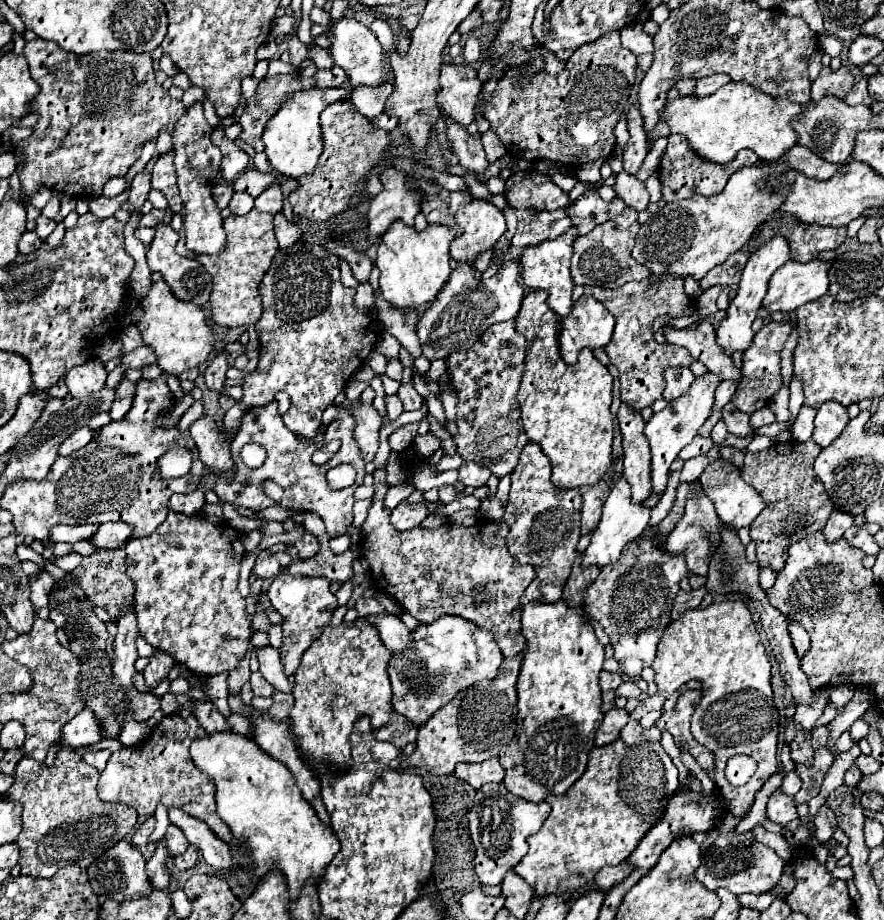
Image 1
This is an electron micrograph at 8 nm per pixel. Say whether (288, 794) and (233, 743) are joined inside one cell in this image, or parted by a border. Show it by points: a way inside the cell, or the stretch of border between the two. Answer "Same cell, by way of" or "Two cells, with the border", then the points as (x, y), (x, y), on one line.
Same cell, by way of (267, 784)

